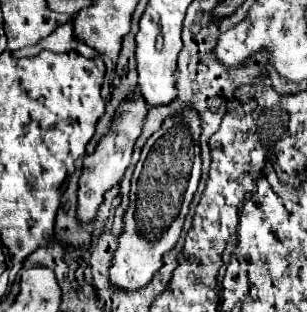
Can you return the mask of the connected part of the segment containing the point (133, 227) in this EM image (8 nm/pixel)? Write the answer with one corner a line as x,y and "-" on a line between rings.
184,111
180,119
166,119
162,127
148,139
142,157
132,175
130,203
124,213
124,225
118,235
118,249
108,269
110,285
116,291
144,289
154,273
164,265
162,257
174,249
192,195
200,181
200,119
194,111

